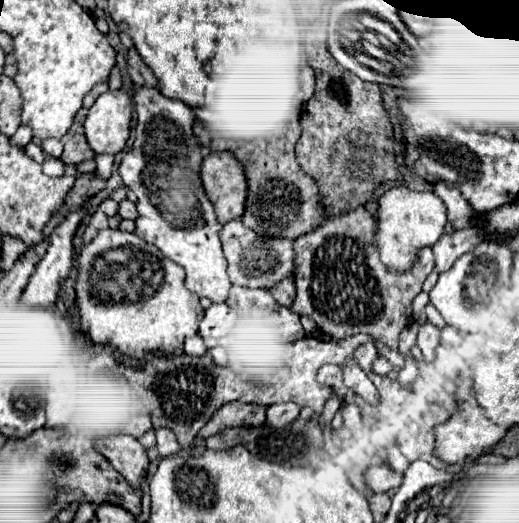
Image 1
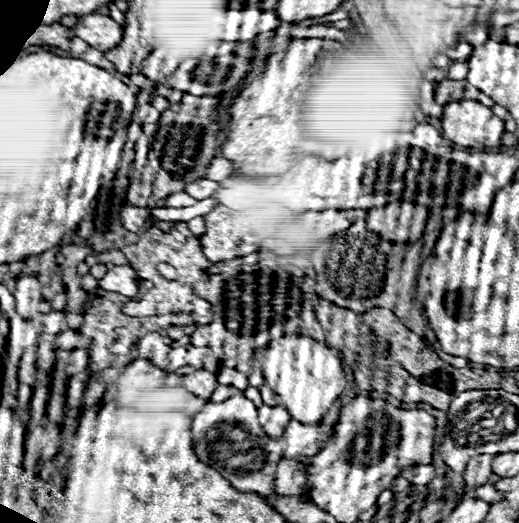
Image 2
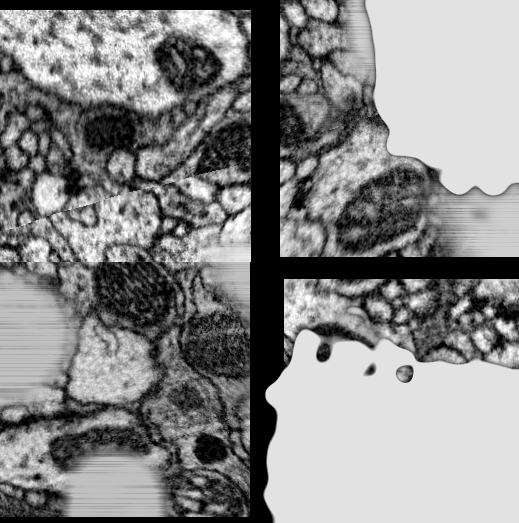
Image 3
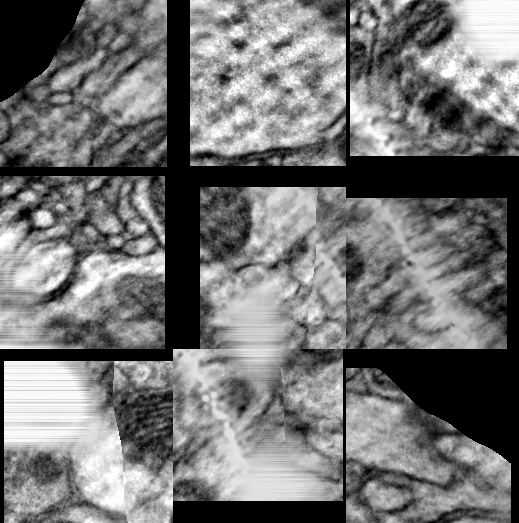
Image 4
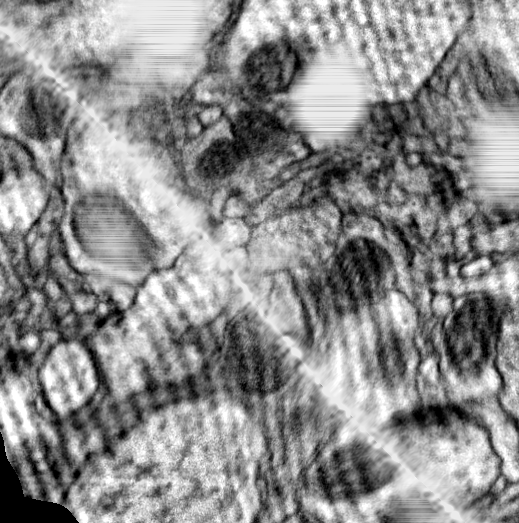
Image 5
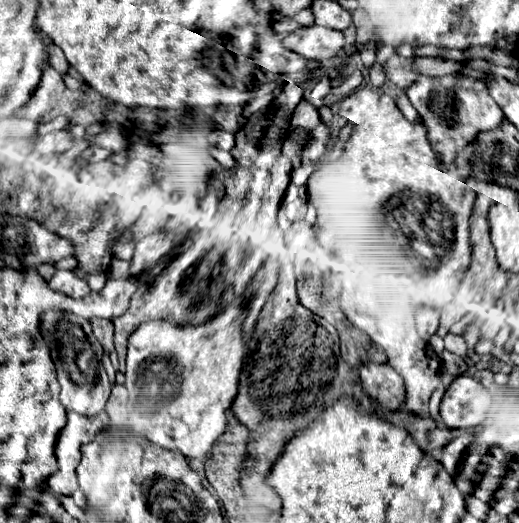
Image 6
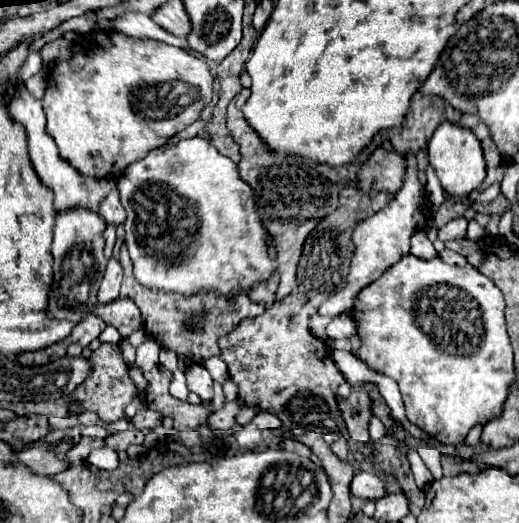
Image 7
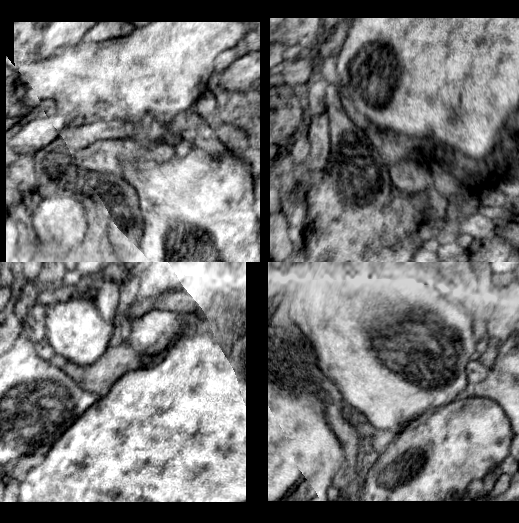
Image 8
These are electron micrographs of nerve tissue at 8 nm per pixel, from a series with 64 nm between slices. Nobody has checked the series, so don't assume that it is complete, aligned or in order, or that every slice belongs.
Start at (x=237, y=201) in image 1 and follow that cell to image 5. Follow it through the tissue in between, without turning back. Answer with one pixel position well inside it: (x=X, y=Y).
(x=185, y=362)

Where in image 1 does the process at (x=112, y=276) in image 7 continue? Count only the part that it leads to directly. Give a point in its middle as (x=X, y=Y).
(x=428, y=335)

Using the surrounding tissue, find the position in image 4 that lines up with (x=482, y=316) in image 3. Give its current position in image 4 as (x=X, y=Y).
(x=57, y=204)

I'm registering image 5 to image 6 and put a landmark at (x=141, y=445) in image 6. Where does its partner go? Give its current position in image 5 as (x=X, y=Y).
(x=407, y=430)

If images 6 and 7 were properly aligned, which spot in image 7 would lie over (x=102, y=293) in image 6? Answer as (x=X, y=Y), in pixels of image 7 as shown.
(x=115, y=324)

